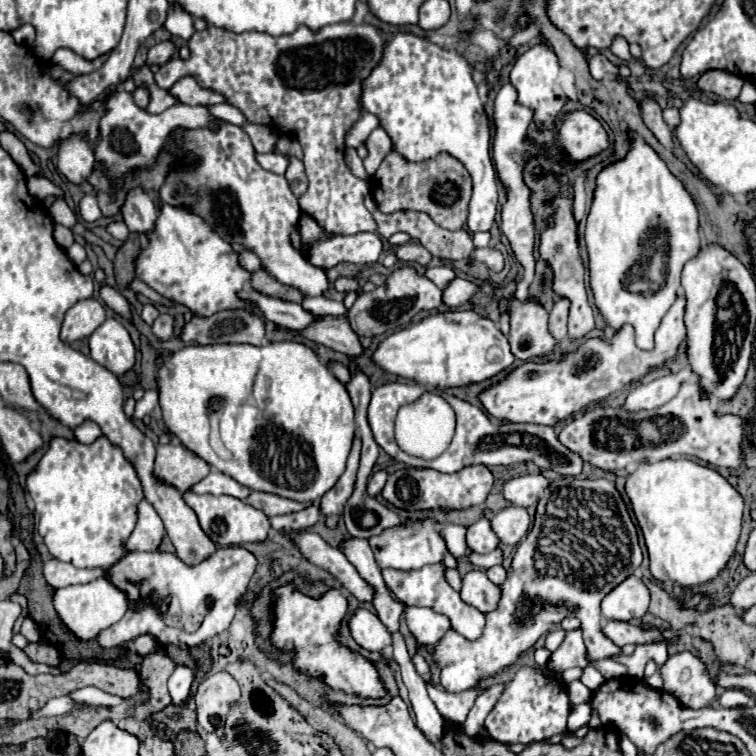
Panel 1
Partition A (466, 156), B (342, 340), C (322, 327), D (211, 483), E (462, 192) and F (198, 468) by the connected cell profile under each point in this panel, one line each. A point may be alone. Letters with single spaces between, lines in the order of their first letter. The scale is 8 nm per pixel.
A
B C
D
E
F

